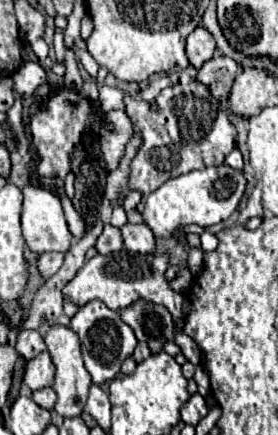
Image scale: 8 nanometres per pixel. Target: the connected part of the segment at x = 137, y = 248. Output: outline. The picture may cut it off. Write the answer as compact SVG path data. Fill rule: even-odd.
M126 224L122 226L122 240L128 252L152 254L156 250L156 240L146 224Z

